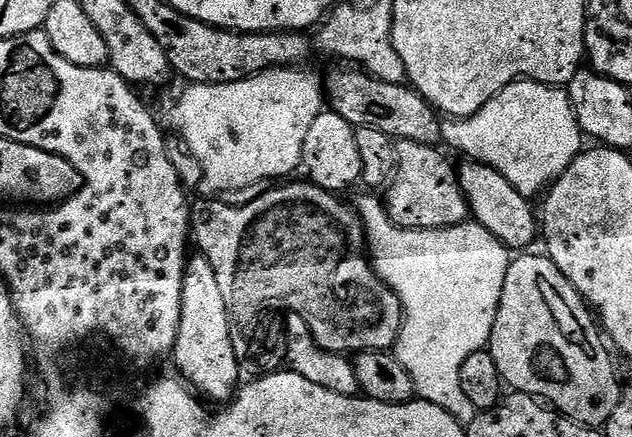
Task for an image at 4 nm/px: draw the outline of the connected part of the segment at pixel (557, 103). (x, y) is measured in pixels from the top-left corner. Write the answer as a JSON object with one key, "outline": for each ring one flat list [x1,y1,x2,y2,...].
{"outline":[[517,80,499,90,499,94,473,116,446,119,441,126,441,140,470,161,486,164,503,174,519,194,526,198,540,197,567,167,565,116,567,120,564,87]]}

